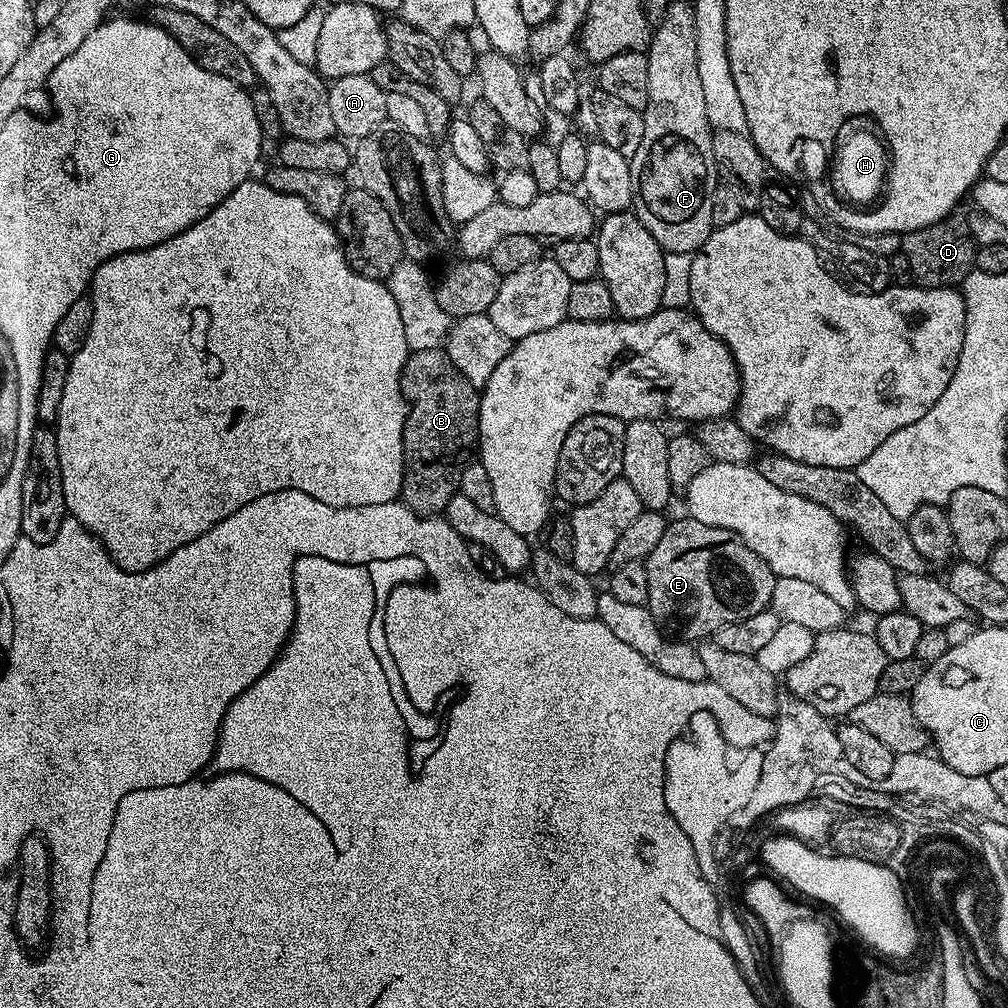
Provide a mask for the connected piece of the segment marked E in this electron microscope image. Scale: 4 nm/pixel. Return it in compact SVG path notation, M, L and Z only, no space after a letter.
M691 518L683 519L676 521L673 519L668 525L666 534L662 534L662 538L658 541L658 546L654 546L654 550L650 550L646 561L648 581L650 582L650 594L646 606L652 611L652 617L664 629L665 633L685 642L704 642L715 637L716 632L722 630L722 626L726 626L730 622L738 622L742 618L751 618L753 614L765 611L771 605L777 576L772 573L770 566L766 566L766 562L762 562L762 558L758 558L758 554L754 554L754 550L750 550L750 546L746 546L746 542L742 542L738 533L722 530L718 526L706 526L706 522L698 522Z

